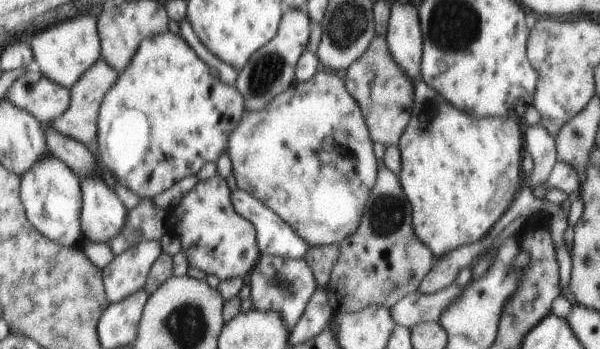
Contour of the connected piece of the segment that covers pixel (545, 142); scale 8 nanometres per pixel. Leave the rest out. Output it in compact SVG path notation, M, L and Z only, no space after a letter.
M544 126L525 127L524 149L530 154L533 160L533 170L526 186L530 192L534 192L539 186L548 182L548 175L552 172L557 162L555 138L550 138Z

